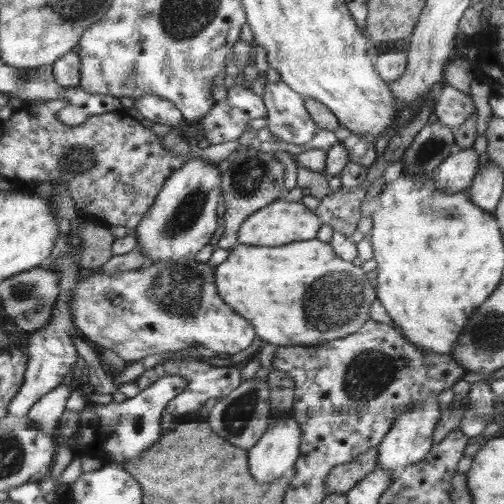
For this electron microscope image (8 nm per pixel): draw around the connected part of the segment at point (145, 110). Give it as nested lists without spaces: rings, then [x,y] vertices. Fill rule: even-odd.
[[[147,94],[135,99],[134,109],[140,117],[151,120],[153,124],[167,124],[174,127],[183,120],[181,109],[167,98],[155,94]]]

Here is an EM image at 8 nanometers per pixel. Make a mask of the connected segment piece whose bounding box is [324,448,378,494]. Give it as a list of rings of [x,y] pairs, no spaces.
[[[368,450],[345,465],[338,465],[332,470],[324,483],[327,484],[326,494],[345,493],[356,486],[366,474],[370,474],[378,464],[378,450]]]

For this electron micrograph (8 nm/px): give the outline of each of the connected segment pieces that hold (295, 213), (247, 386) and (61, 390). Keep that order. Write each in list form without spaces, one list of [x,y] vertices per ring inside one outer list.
[[[300,201],[274,202],[257,210],[252,216],[246,218],[238,233],[238,243],[244,246],[282,246],[301,240],[316,238],[316,232],[320,228],[320,220],[316,214],[312,214]]]
[[[258,378],[245,380],[228,396],[218,399],[209,412],[207,420],[226,442],[234,442],[234,446],[242,450],[250,450],[263,436],[269,427],[270,419],[270,385]]]
[[[58,385],[48,394],[42,395],[40,400],[36,400],[27,416],[38,430],[51,434],[56,430],[60,416],[73,404],[74,396],[70,387]]]

